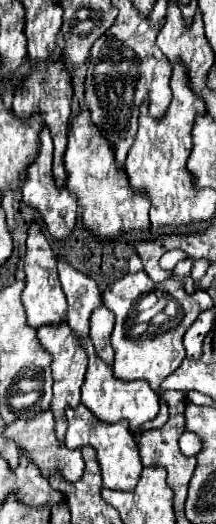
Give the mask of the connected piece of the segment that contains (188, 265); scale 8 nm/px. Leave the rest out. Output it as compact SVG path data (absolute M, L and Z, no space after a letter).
M191 258L178 262L177 265L172 269L172 278L183 280L185 277L191 274L192 267L193 260Z

